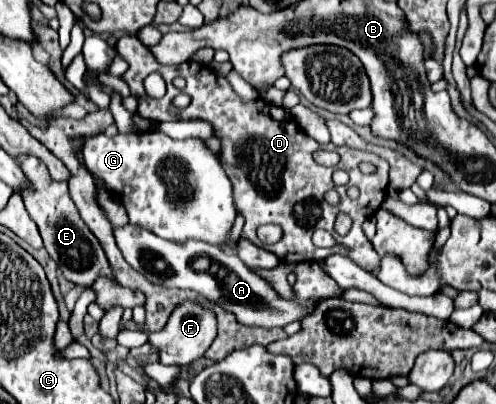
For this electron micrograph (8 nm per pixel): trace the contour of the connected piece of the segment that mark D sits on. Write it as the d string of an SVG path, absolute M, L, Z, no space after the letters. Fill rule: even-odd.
M121 36L117 40L117 52L119 56L129 64L129 70L123 74L125 82L131 88L131 94L137 96L139 100L139 110L137 114L155 120L155 122L165 122L165 120L183 120L183 118L203 118L211 122L215 136L223 144L223 152L219 154L221 164L233 182L233 196L235 196L235 208L245 216L245 228L243 234L247 240L251 240L257 246L263 246L265 250L273 252L281 262L287 264L297 264L297 262L323 262L333 254L343 254L349 260L353 260L357 266L361 266L367 272L379 270L379 256L373 248L373 244L367 240L367 236L361 230L361 224L365 222L367 216L373 216L373 212L379 210L379 206L385 200L387 192L387 162L375 154L363 152L363 150L353 150L353 148L339 148L335 144L319 146L313 138L309 138L293 120L289 112L283 108L277 108L273 104L267 104L263 100L253 100L253 102L241 102L241 98L231 90L229 82L221 76L217 76L209 66L203 66L199 62L183 62L177 66L167 66L159 64L155 56L151 56L151 50L143 46L135 36ZM149 72L159 72L167 84L167 94L163 98L151 98L145 88L143 80L149 76ZM183 76L187 80L185 90L179 90L173 86L173 78ZM185 92L191 96L191 104L187 108L177 108L173 106L173 98ZM325 148L325 150L335 150L341 160L333 168L319 166L313 160L313 152ZM359 162L371 162L375 164L373 174L361 174ZM335 170L345 170L349 174L349 184L347 186L335 186L331 180L331 174ZM357 186L361 190L361 196L357 200L351 200L347 196L347 188ZM327 190L337 190L339 192L339 204L333 206L325 202L323 194ZM343 212L351 216L353 224L351 230L345 236L339 236L335 232L335 218L337 214ZM263 224L279 224L283 228L283 238L277 244L263 244L257 238L257 228ZM323 228L327 230L341 246L333 250L317 248L311 242L313 230Z

